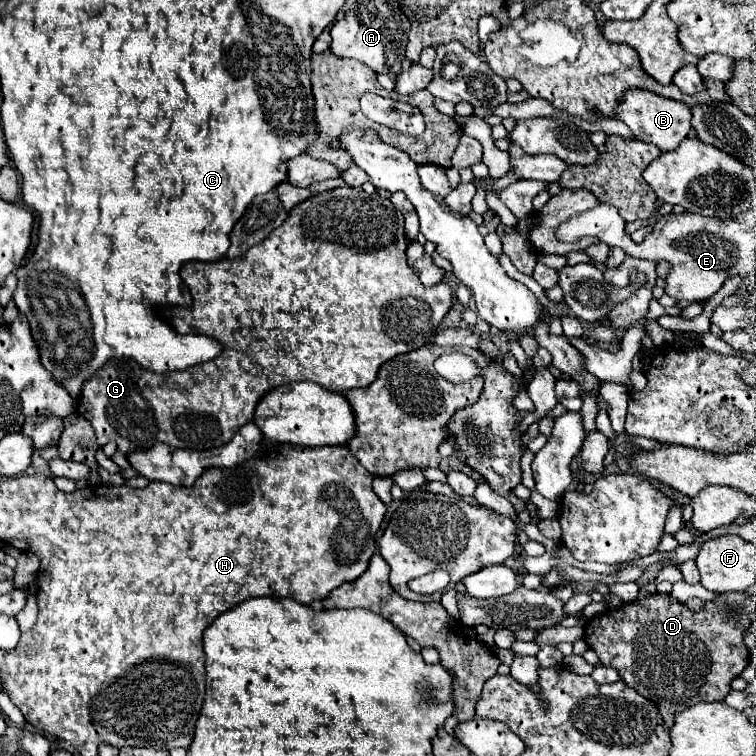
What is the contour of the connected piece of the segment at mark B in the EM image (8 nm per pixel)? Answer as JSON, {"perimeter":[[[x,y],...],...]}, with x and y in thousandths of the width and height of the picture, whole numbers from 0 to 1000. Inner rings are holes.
{"perimeter":[[[832,119],[824,127],[824,135],[813,146],[813,156],[824,159],[835,175],[840,177],[843,185],[866,190],[874,201],[888,201],[896,198],[901,185],[909,183],[914,172],[914,146],[903,135],[882,132],[877,127],[861,124],[856,119]]]}

